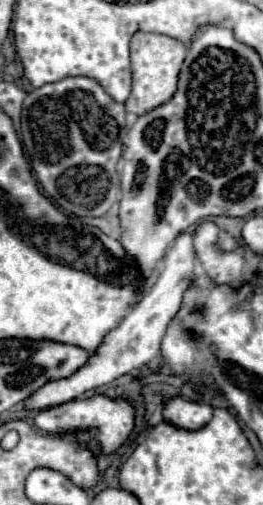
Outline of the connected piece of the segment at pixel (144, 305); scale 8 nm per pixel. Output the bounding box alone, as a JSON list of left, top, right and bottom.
[25,233,195,409]

